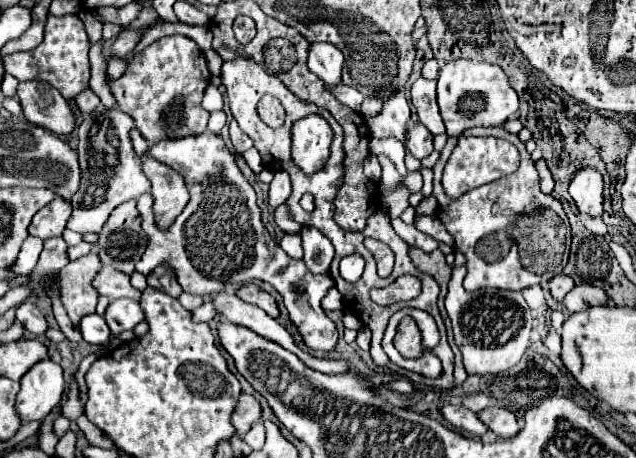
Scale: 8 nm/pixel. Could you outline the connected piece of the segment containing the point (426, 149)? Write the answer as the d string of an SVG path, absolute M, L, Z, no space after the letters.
M420 123L414 125L414 127L408 127L406 147L416 159L422 159L422 157L430 155L432 153L432 133Z

